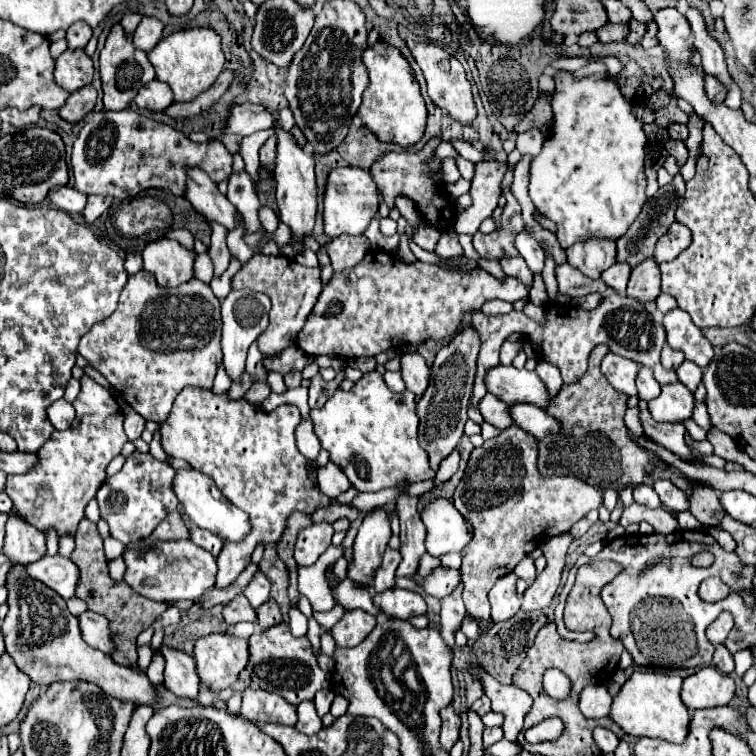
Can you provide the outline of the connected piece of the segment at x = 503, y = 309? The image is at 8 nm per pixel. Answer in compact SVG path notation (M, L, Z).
M494 299L494 301L486 301L482 311L484 311L484 315L504 315L504 313L512 311L512 305L508 301Z

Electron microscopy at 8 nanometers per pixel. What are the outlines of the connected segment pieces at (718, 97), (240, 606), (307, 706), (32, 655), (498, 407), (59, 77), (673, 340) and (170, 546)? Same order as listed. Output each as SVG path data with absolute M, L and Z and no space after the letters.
M706 75L704 89L708 91L708 99L712 99L712 103L722 103L726 97L726 89L712 75Z
M238 595L236 599L232 599L224 611L222 611L226 623L236 625L240 621L256 621L256 611L254 607L248 603L248 599L244 599L244 595Z
M302 701L298 707L298 723L296 723L296 729L304 735L314 735L322 729L322 721L314 709L314 703L312 701Z
M16 565L8 575L8 605L10 611L2 623L2 635L6 641L6 651L14 659L16 667L24 671L40 687L48 687L54 681L82 679L96 683L106 695L134 705L156 707L160 703L158 687L132 667L116 665L106 653L92 649L80 635L78 619L68 611L66 601L52 589L44 587L26 575L26 567Z
M486 395L488 399L481 399L479 403L479 411L482 415L484 415L484 419L486 419L486 423L492 423L494 427L498 427L498 429L506 429L506 427L510 427L512 425L512 417L508 415L508 405L504 403L504 401L500 401L498 397L494 397L494 395Z
M66 49L56 59L54 79L68 93L74 93L74 91L82 89L84 85L90 85L92 75L94 75L92 59L84 53L84 49L76 49L76 51Z
M674 309L664 315L662 321L668 337L668 345L676 351L682 351L688 361L696 363L698 367L706 367L714 355L714 347L702 335L702 331L692 323L690 315L682 309Z
M188 539L180 541L158 541L148 551L126 551L126 575L124 581L134 587L140 595L154 601L196 601L206 589L214 587L216 559Z

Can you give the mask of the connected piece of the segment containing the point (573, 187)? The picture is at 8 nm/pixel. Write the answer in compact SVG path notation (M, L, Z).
M562 71L556 77L556 91L552 99L554 109L554 133L544 141L540 155L532 159L530 167L530 199L534 207L556 225L556 237L560 247L572 247L588 239L620 239L632 221L638 217L646 203L646 135L642 123L632 117L632 101L624 101L614 83L604 75L590 75L574 81L572 73Z

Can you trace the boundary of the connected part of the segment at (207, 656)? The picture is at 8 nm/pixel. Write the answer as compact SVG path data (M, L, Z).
M230 633L200 637L194 645L194 659L202 687L222 691L248 665L248 641L236 639Z

